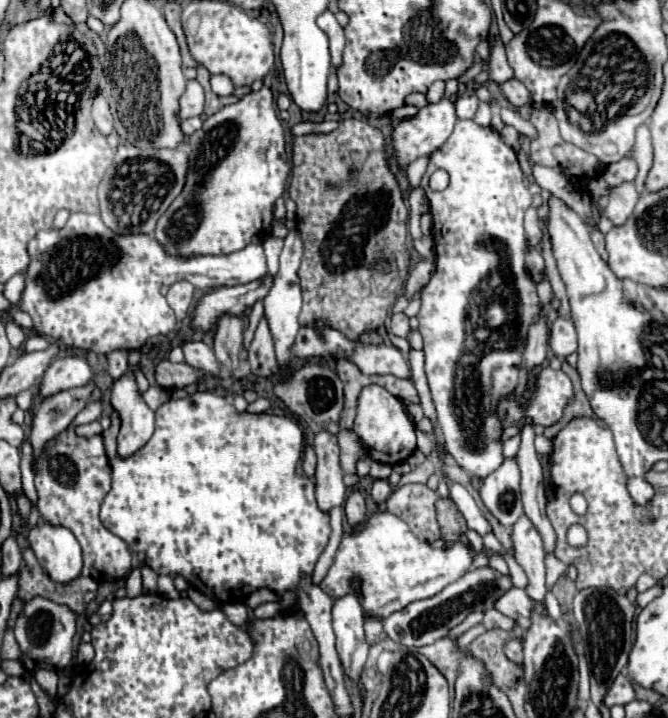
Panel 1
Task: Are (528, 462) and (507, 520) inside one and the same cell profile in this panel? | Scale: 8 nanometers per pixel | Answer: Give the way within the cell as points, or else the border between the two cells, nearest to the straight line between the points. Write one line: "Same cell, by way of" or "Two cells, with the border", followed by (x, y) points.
Two cells, with the border (516, 457), (518, 460), (518, 465), (521, 473), (520, 493), (522, 496), (524, 513)

